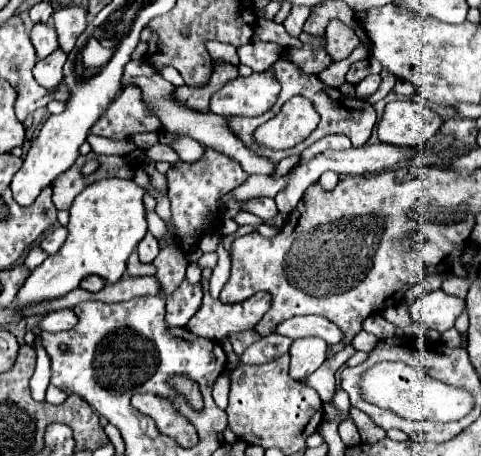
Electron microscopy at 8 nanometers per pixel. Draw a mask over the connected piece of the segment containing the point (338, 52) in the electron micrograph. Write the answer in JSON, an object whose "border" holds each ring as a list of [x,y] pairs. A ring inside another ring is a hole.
{"border":[[[330,20],[326,26],[326,52],[332,56],[334,62],[344,60],[352,54],[352,50],[358,46],[360,38],[354,30],[350,30],[340,20]]]}

